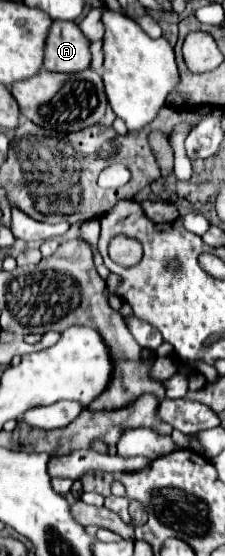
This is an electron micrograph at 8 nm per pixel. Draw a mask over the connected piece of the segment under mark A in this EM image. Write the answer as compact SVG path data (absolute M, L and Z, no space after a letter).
M53 20L45 40L45 68L53 72L81 72L89 68L89 42L75 22Z

